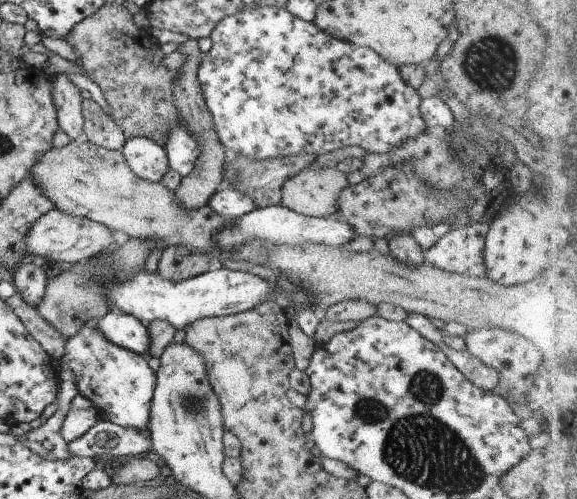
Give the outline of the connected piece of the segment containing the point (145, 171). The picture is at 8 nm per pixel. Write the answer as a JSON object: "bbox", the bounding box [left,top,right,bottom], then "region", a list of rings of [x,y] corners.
{"bbox":[120,137,169,182],"region":[[[147,137],[128,138],[120,151],[134,175],[143,180],[160,182],[169,168],[164,148]]]}

